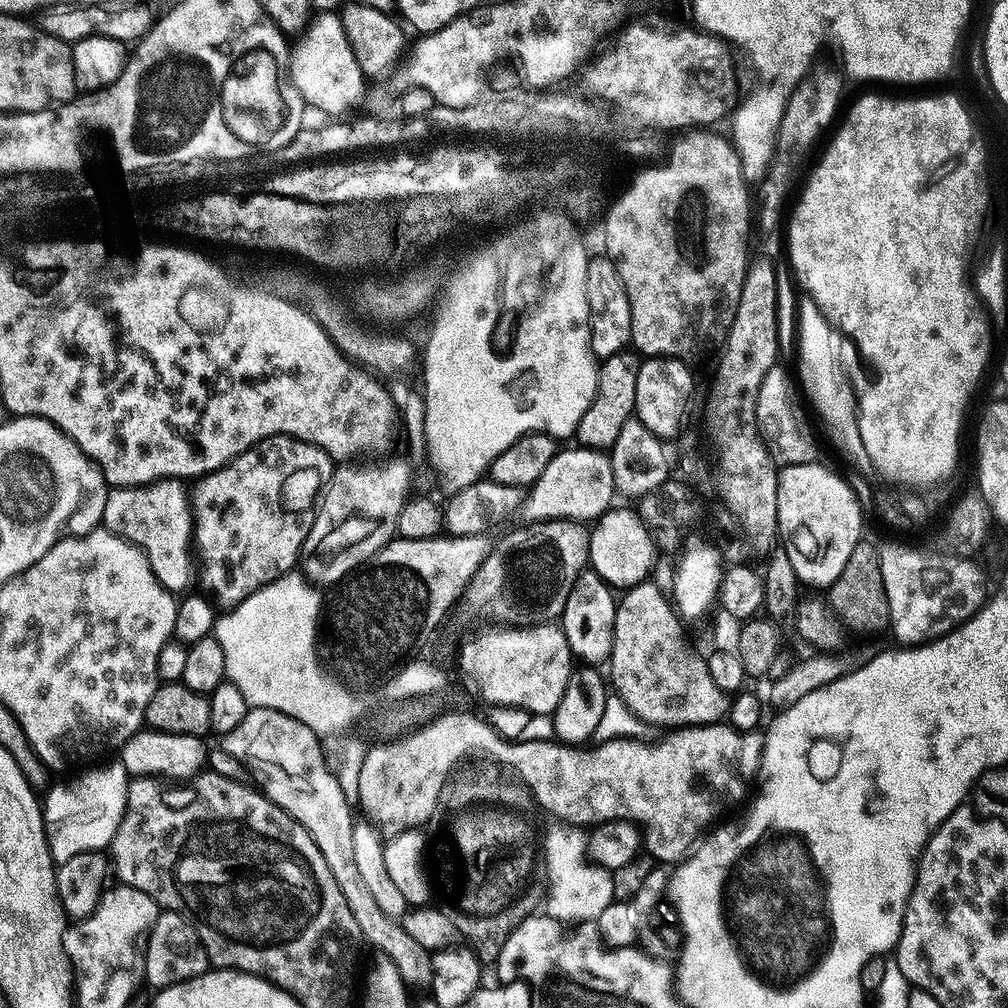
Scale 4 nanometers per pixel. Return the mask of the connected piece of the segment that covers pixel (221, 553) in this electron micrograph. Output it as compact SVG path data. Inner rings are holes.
M268 436L193 483L196 485L190 488L190 507L194 552L198 557L198 580L204 583L203 591L210 594L221 609L233 609L264 584L297 567L300 546L304 542L304 532L299 528L300 515L317 503L324 485L332 476L333 467L332 457L316 444L300 440L297 436Z

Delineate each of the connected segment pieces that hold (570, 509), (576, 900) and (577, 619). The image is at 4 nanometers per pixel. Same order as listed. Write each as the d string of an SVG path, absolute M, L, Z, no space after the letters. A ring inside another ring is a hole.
M575 446L557 451L556 456L542 470L542 474L536 483L527 489L526 499L522 504L522 512L529 519L571 519L581 522L595 522L613 507L614 474L612 473L612 461L603 451Z
M574 828L561 829L554 831L546 840L546 870L550 884L546 912L547 915L564 924L590 922L599 917L602 910L614 900L614 897L608 893L612 872L593 864L583 856L586 850L586 838L581 831ZM580 876L588 876L588 880L592 880L596 888L588 892L588 888L580 884Z
M585 570L580 573L579 578L574 582L570 590L570 598L566 598L564 613L559 616L559 627L564 630L564 637L570 646L573 657L577 661L588 666L600 666L600 663L607 661L612 655L612 639L614 638L614 618L616 617L617 597L609 584L598 575L597 572Z

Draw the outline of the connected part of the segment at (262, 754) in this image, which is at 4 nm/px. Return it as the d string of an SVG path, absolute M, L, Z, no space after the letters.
M249 707L246 718L234 726L234 730L223 733L222 747L228 754L234 754L245 765L250 764L257 768L265 776L262 791L272 803L278 805L283 812L288 812L296 821L308 831L314 838L318 850L322 850L322 856L326 858L326 864L334 874L352 913L354 922L358 922L358 930L365 941L373 944L379 953L387 955L396 966L398 974L402 974L402 982L407 984L409 989L432 987L432 952L425 949L421 943L416 942L404 929L400 920L390 918L378 910L378 902L366 890L363 881L360 880L358 866L354 866L354 846L352 845L352 817L353 805L342 794L342 786L338 786L338 778L331 767L324 765L326 751L314 730L303 724L302 721L295 720L294 717L287 716L286 713L276 709Z

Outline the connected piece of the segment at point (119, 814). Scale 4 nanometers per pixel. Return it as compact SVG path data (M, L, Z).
M113 760L49 787L51 790L43 799L42 811L53 863L65 864L78 853L99 851L111 843L125 814L129 779L124 764Z

